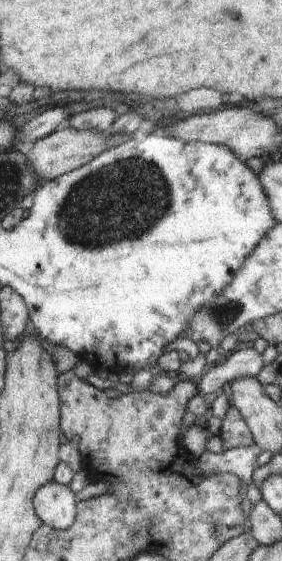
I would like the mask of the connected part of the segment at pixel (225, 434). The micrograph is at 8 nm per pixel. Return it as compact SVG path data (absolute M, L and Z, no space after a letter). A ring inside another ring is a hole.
M231 403L222 420L219 438L223 442L224 451L237 447L249 447L254 444L254 436L243 420L241 413Z

